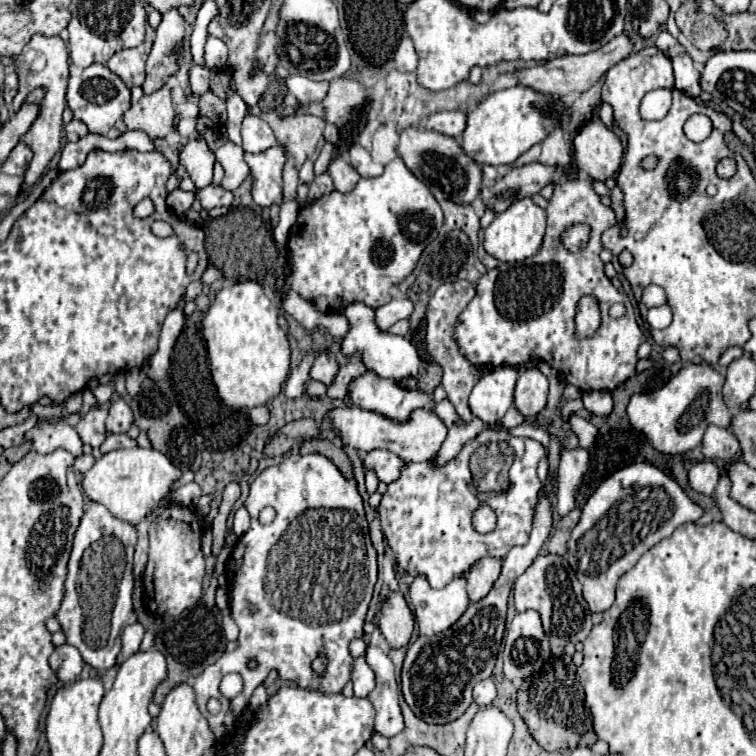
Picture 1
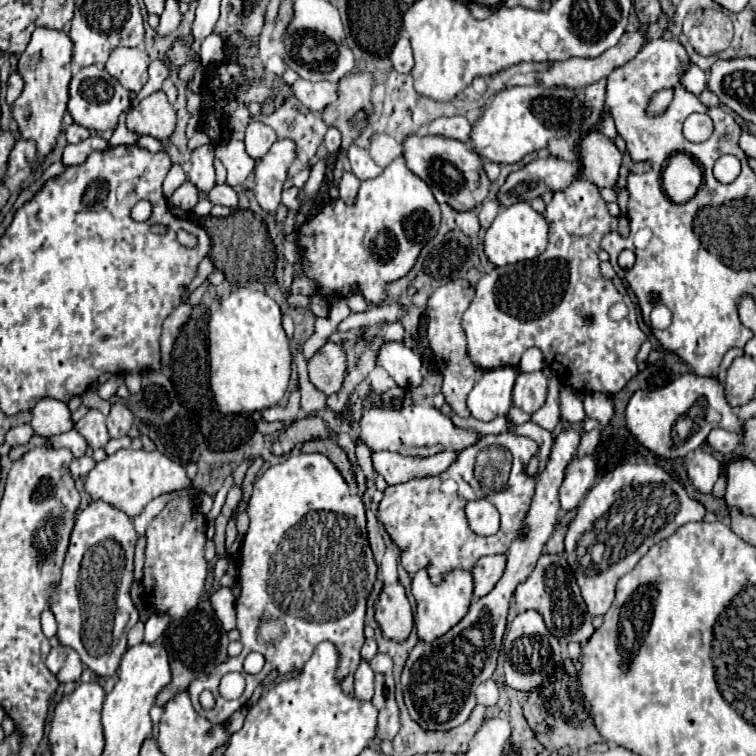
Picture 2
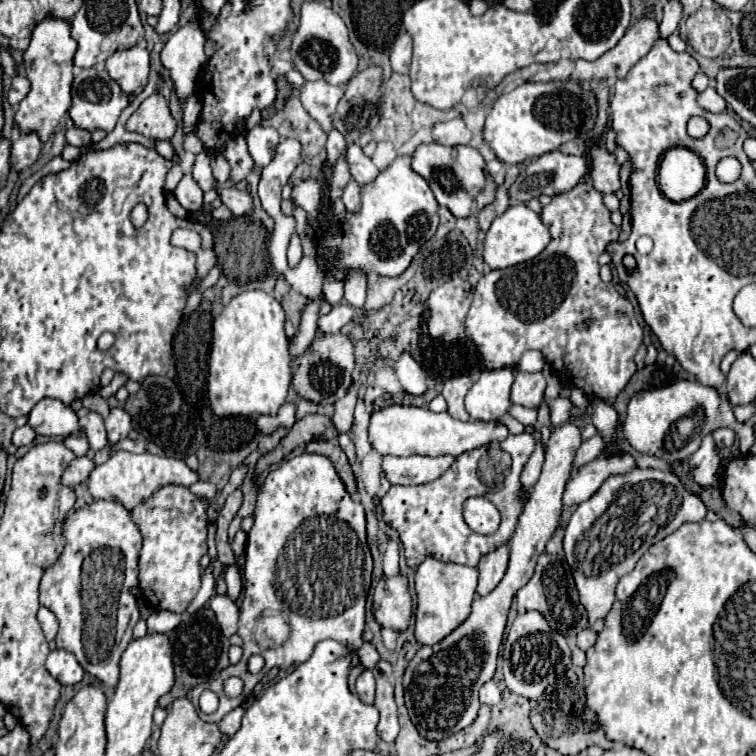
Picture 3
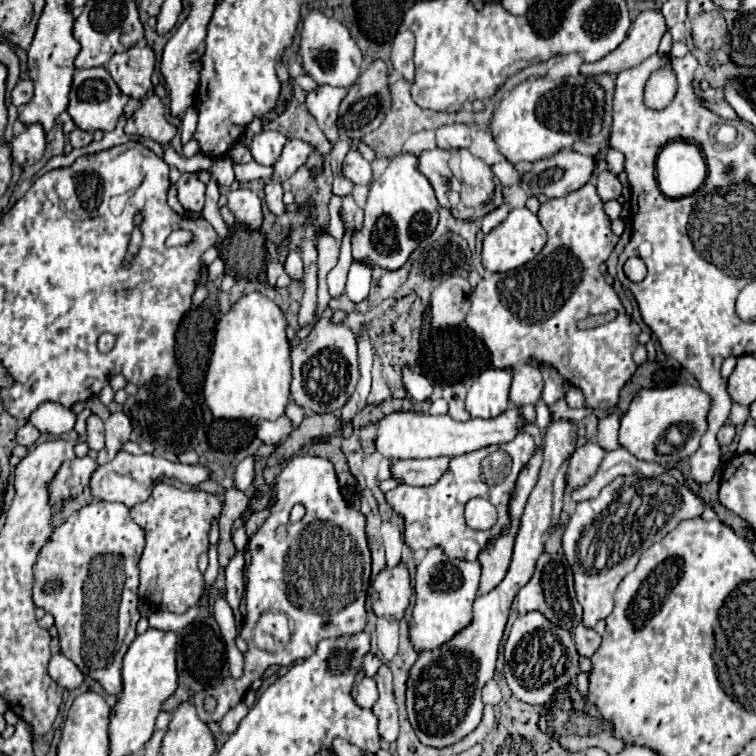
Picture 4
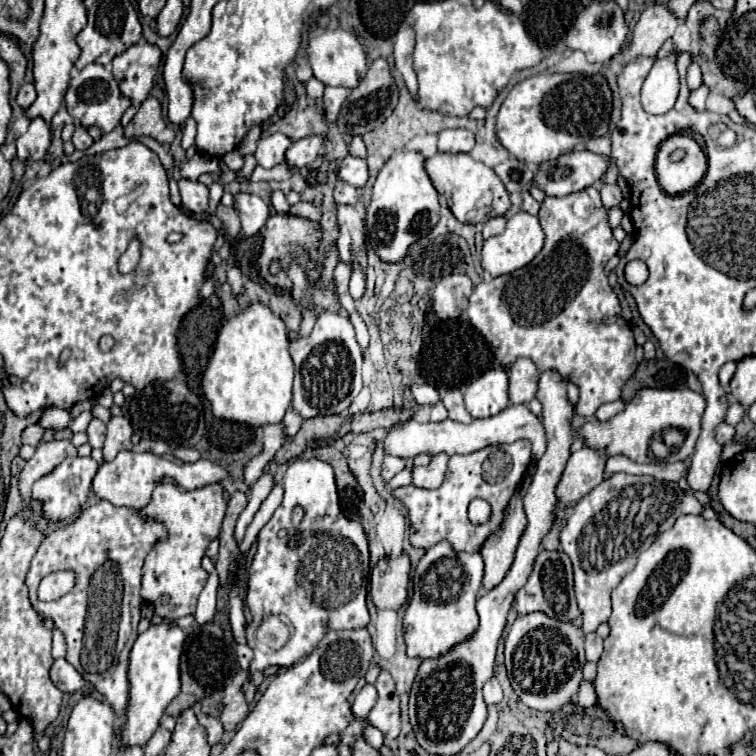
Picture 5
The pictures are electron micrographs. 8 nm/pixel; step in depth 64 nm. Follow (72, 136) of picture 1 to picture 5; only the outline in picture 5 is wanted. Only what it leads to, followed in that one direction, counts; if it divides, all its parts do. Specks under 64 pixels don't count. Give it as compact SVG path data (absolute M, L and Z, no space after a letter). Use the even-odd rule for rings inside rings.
M76 126L74 130L74 136L72 136L72 144L76 150L88 150L92 146L92 136L82 128L82 126Z

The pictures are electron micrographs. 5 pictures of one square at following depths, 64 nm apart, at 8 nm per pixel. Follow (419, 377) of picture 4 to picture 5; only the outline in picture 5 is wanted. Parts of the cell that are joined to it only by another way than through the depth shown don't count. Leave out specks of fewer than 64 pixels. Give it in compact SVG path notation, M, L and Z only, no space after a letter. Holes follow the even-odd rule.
M412 384L410 390L412 390L414 400L418 404L422 404L422 406L432 406L432 404L436 404L440 400L438 392L430 384Z

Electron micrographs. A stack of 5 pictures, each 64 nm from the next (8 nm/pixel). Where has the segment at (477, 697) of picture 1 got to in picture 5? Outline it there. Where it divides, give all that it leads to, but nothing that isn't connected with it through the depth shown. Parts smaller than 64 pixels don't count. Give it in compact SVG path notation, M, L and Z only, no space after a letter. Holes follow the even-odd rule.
M492 678L484 684L484 702L486 704L498 704L500 700L502 700L502 688L500 688L498 680Z

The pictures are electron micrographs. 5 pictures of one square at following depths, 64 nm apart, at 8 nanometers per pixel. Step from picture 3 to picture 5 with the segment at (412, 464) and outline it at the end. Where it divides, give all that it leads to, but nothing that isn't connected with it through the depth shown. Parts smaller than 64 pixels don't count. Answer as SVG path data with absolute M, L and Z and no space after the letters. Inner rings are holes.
M434 456L428 466L412 466L412 484L418 488L438 488L444 480L448 456Z

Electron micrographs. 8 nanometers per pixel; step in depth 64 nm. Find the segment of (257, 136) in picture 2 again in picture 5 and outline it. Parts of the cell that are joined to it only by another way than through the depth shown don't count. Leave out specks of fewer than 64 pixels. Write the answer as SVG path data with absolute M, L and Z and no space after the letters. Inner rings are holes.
M270 134L270 136L258 140L254 158L260 166L272 168L272 166L284 162L284 152L290 144L292 144L292 140L284 134Z

